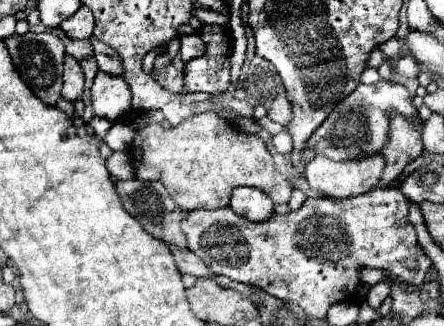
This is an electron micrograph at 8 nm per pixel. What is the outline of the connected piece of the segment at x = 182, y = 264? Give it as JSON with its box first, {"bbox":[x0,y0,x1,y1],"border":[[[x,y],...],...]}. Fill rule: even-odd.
{"bbox":[168,245,214,277],"border":[[[168,245],[170,253],[176,257],[176,267],[180,273],[190,273],[194,277],[212,277],[214,273],[208,271],[208,267],[202,263],[202,259],[198,259],[190,249],[178,247],[178,245]]]}

